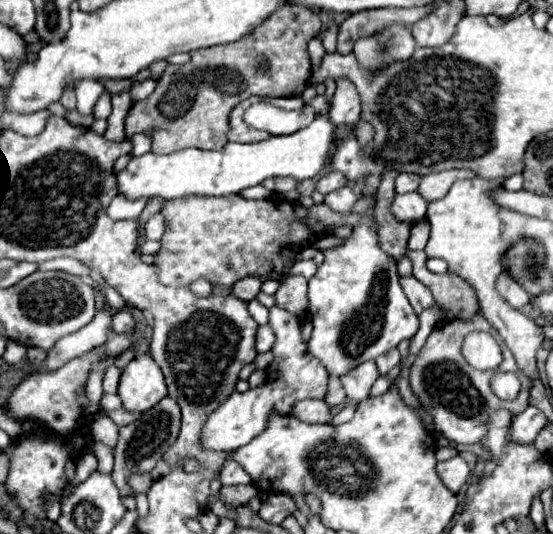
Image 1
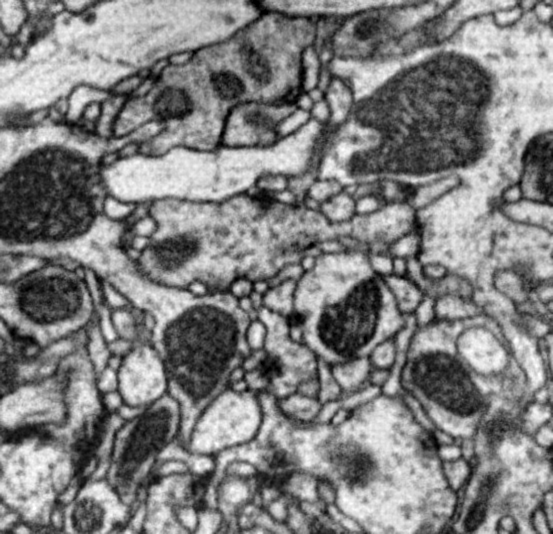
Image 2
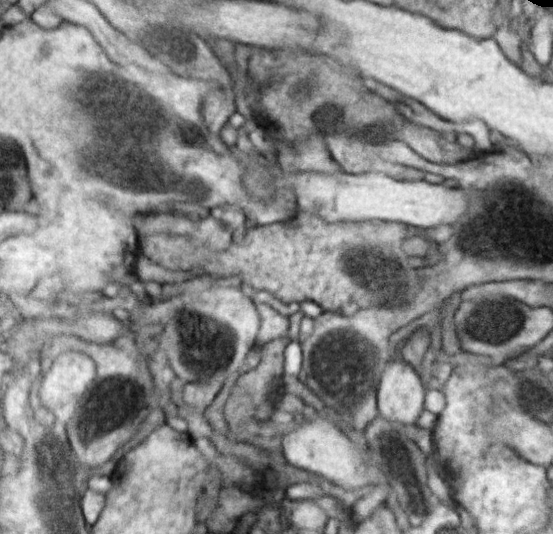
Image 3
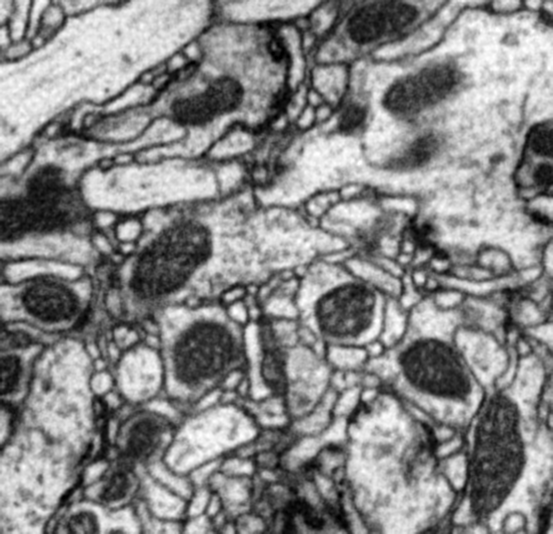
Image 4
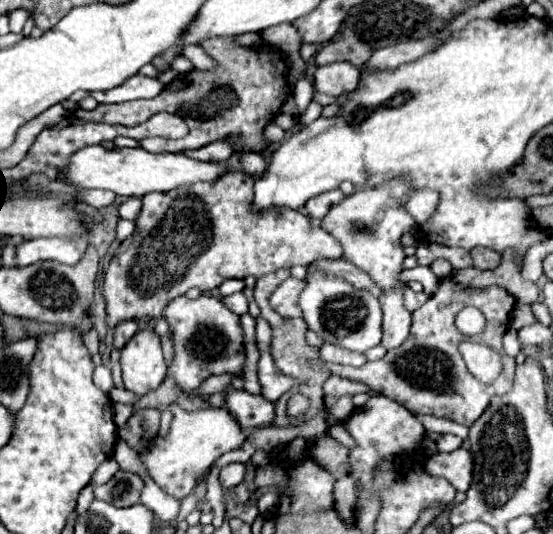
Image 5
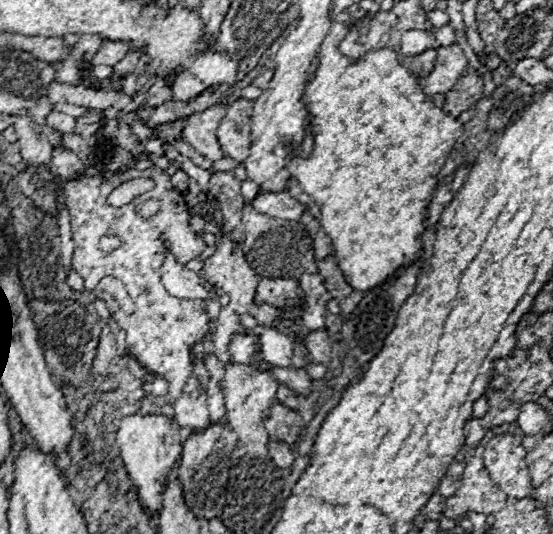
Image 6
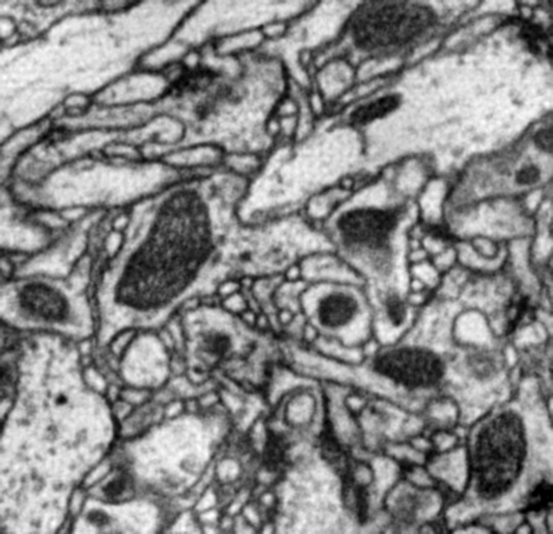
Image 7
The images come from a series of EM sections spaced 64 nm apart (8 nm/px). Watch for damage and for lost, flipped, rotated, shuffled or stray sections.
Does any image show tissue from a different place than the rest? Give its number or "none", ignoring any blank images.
6

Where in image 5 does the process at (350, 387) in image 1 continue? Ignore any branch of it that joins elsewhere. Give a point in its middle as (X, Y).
(330, 354)

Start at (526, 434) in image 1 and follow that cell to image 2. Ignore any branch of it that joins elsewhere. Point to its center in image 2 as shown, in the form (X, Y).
(538, 413)

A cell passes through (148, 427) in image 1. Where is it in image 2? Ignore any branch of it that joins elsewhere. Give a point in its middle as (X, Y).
(137, 443)

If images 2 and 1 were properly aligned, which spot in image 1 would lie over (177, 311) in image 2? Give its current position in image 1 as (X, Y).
(177, 316)

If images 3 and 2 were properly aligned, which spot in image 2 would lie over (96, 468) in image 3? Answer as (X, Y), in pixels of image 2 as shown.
(452, 436)

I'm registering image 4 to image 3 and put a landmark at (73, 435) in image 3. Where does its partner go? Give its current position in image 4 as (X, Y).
(476, 398)

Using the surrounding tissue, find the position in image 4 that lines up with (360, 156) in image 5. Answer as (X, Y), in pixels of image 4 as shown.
(358, 158)

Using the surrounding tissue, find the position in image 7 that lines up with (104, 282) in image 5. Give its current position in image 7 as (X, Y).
(99, 293)

